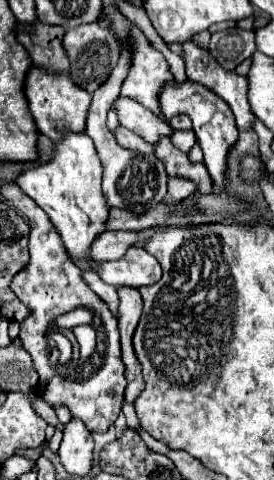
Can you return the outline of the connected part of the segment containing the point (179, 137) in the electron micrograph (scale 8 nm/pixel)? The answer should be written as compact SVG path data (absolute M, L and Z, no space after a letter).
M176 130L176 132L170 136L170 140L172 140L172 144L174 144L178 150L182 150L182 152L188 152L188 150L194 146L194 142L196 142L192 130Z

